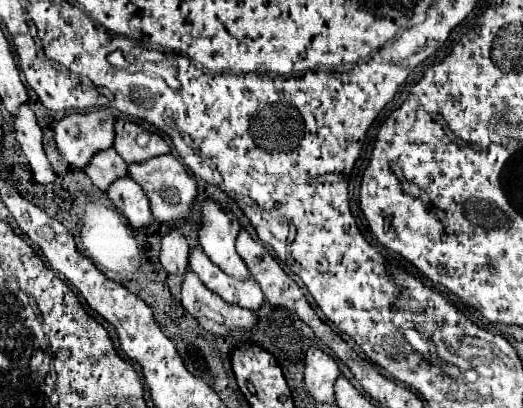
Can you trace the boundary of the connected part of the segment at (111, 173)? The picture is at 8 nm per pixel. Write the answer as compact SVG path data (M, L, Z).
M110 148L106 152L98 152L84 172L100 190L106 190L114 180L128 176L128 164L114 152L114 148Z

